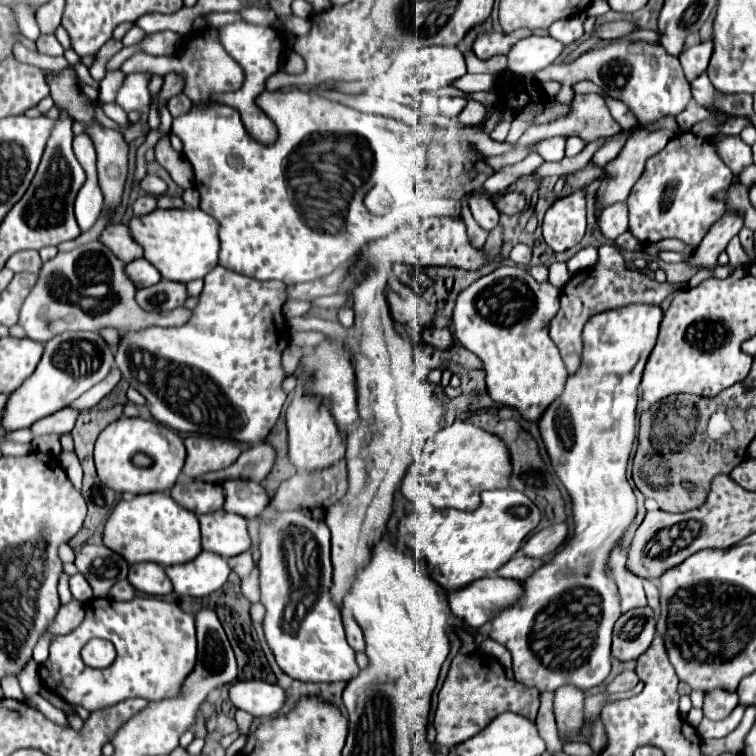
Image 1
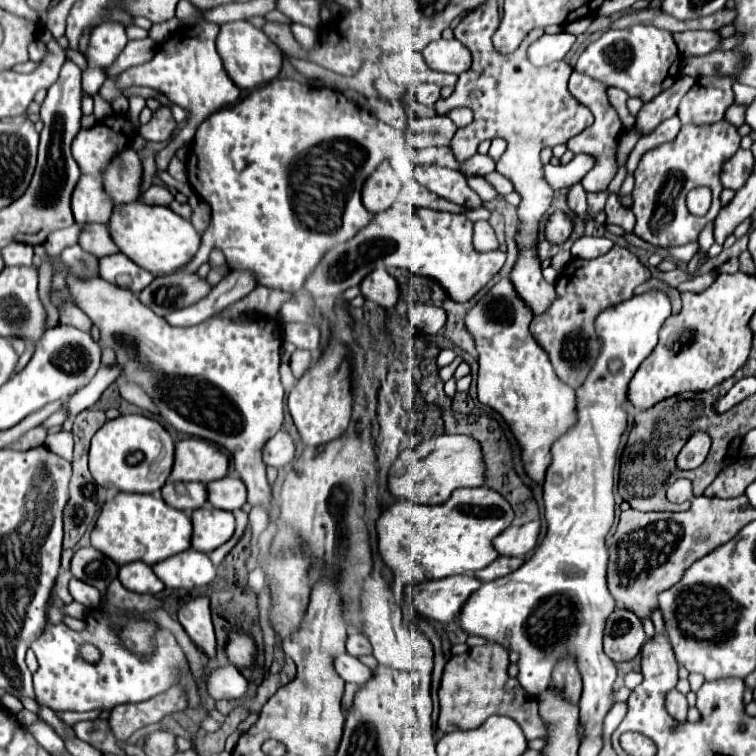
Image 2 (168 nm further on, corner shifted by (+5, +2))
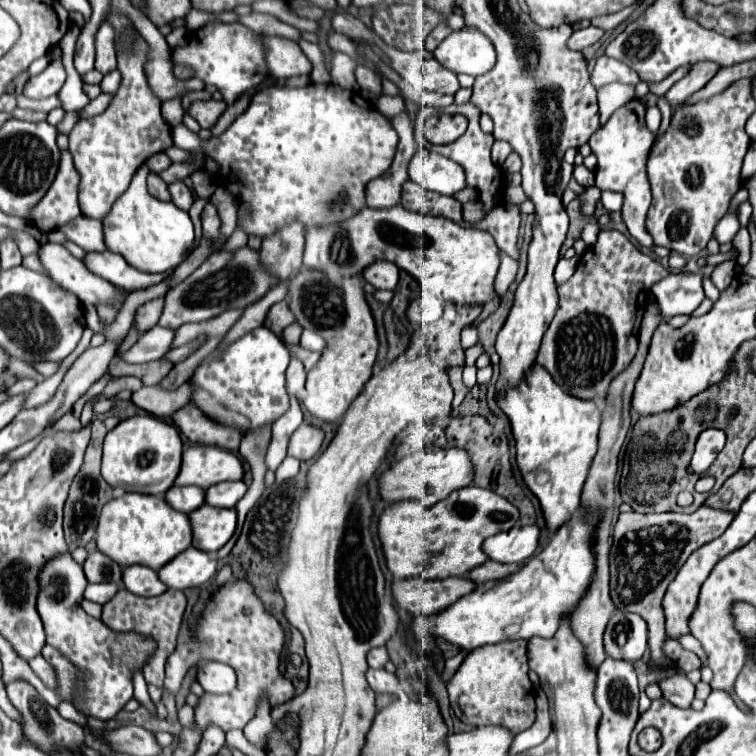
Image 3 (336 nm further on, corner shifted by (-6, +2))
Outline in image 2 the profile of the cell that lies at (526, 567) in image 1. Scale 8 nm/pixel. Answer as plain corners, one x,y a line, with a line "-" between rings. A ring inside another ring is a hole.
499,556
495,562
491,562
487,568
475,572
475,576
481,582
491,582
495,578
503,578
511,572
515,572
517,568
521,568
525,562
525,558
509,558
509,556

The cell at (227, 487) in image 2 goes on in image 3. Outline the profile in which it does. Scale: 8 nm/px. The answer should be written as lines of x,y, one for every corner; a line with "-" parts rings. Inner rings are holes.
220,482
218,486
212,486
206,490
206,504
218,506
218,508
234,508
236,502
246,494
248,486
238,482

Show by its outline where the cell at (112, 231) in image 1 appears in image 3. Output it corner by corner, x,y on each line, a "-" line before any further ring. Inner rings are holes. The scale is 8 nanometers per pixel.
80,214
72,222
68,222
64,226
58,226
58,230
68,240
78,244
86,252
102,252
102,250
106,250
104,236
102,236
102,222
100,220
86,218
86,216

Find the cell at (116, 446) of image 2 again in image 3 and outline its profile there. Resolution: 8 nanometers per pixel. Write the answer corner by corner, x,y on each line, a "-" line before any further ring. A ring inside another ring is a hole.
132,416
122,420
116,428
112,428
104,438
104,456
102,456
102,476
112,488
124,488
126,492
140,492
140,494
164,494
176,480
182,462
182,440
178,430
172,424
156,416

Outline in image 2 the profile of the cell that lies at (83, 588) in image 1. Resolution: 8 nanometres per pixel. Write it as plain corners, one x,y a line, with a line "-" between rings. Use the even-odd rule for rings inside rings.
77,578
69,580
69,592
71,592
75,602
79,602
87,608
97,608
99,606
99,590
81,582
81,580
77,580

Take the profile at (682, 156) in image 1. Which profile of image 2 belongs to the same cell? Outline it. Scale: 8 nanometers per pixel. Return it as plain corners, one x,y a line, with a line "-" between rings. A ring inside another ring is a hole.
715,122
707,126
681,126
681,132
675,140
665,142
653,150
647,150
635,170
635,190
633,198
633,214
637,216
635,234
645,242
659,246
681,246
695,242
699,232
715,220
721,208
721,164
735,154
739,148
741,136
737,128
729,122
-
695,186
709,186
713,192
713,204
705,218
693,216
685,206
685,196

